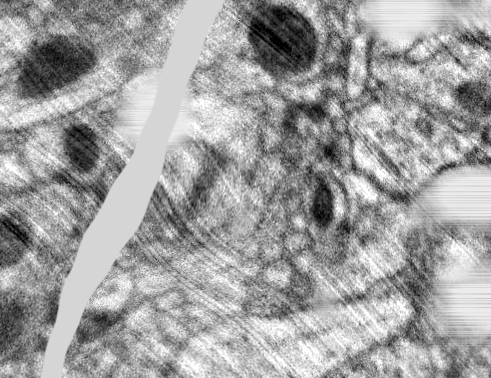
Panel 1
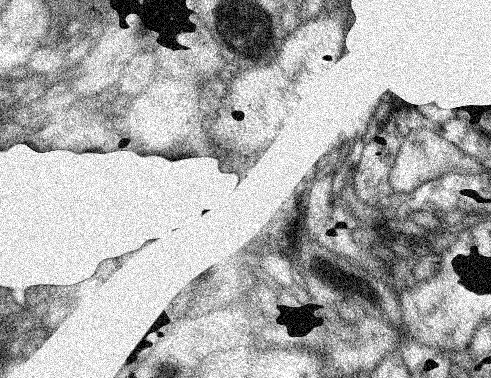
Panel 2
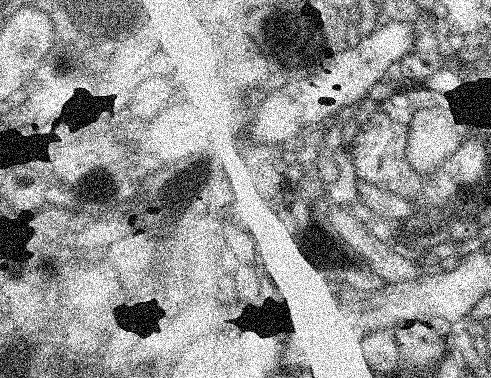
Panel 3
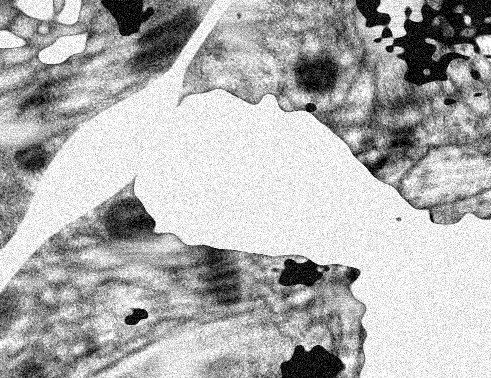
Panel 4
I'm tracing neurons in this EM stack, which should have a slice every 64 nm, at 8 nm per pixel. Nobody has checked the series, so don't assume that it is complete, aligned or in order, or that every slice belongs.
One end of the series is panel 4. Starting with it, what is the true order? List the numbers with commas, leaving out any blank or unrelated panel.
4, 2, 3, 1

